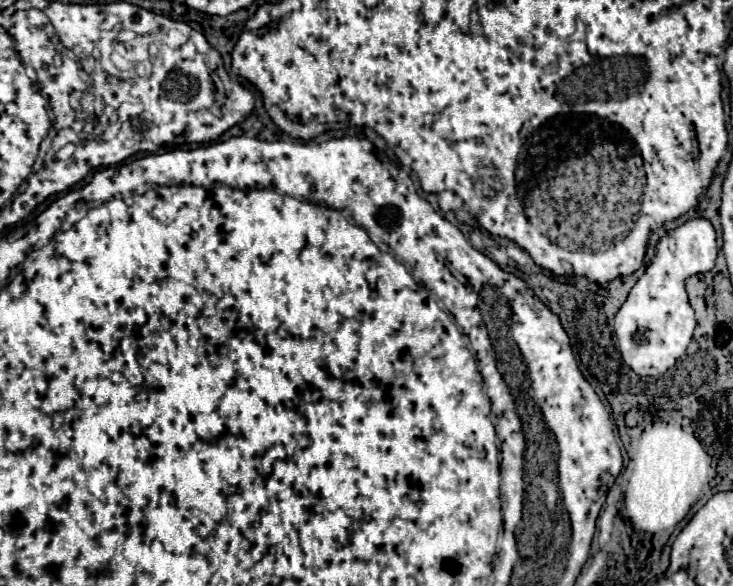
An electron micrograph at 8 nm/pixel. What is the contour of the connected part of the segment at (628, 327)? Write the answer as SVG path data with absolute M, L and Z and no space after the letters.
M690 219L658 241L658 253L652 265L648 265L646 273L630 289L614 321L620 355L634 373L662 375L686 353L694 335L696 317L684 289L684 279L700 271L710 271L716 265L716 255L716 233L706 219Z

